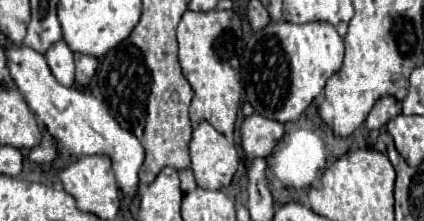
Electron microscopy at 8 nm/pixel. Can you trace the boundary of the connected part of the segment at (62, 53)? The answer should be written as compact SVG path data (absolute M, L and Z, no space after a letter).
M59 41L57 45L53 45L53 49L49 49L45 59L47 59L51 73L55 75L55 79L61 85L71 87L75 83L75 61L73 61L73 53L65 45L65 41Z

